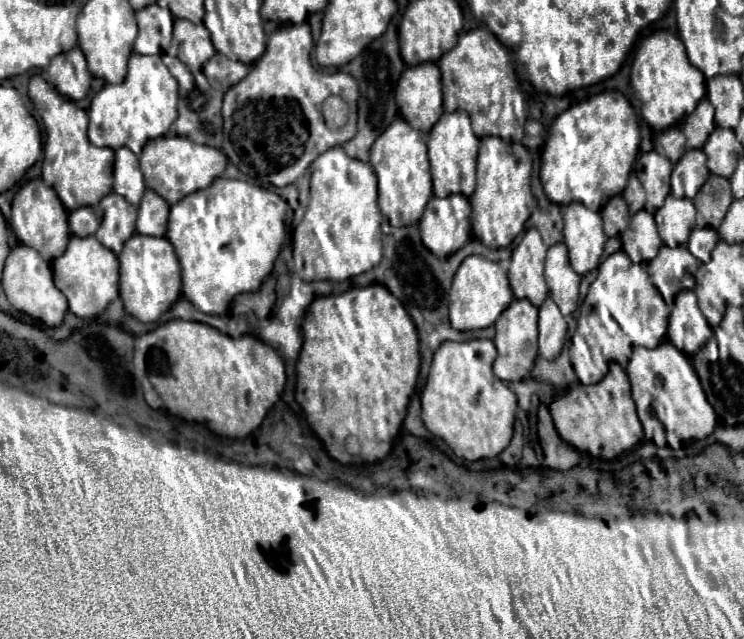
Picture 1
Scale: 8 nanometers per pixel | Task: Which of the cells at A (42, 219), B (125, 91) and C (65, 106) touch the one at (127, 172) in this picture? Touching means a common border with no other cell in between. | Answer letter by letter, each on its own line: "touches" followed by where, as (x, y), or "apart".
A: apart
B: touches (130, 149)
C: touches (113, 175)

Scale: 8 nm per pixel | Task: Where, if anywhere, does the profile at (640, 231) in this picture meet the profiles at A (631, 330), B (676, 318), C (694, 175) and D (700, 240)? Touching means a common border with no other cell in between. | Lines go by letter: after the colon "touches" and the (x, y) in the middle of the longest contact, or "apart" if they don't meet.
A: touches (631, 259)
B: apart
C: apart
D: apart

